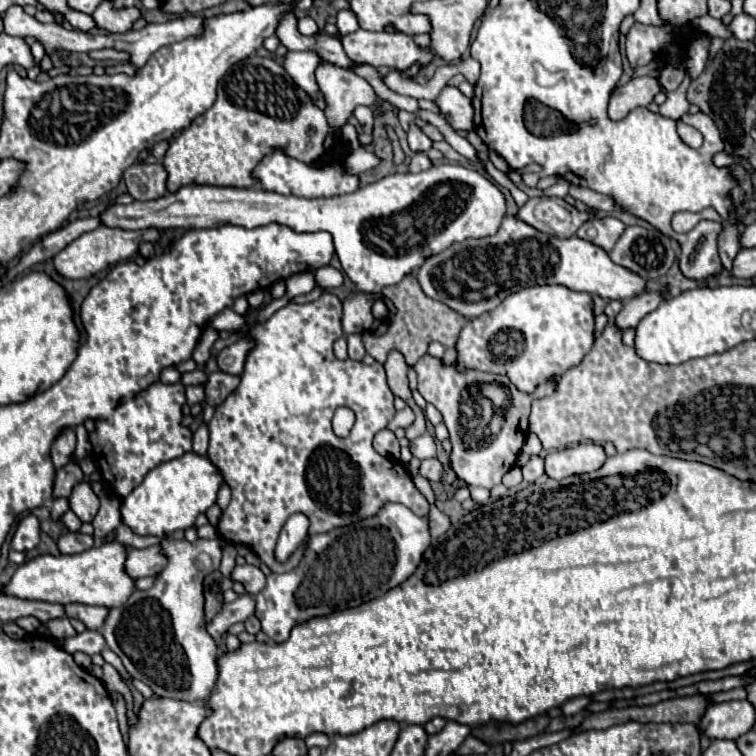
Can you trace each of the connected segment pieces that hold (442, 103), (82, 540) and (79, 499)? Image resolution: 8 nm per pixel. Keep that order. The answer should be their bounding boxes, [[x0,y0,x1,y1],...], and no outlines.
[[437,86,473,132],[57,532,95,554],[69,480,99,522]]

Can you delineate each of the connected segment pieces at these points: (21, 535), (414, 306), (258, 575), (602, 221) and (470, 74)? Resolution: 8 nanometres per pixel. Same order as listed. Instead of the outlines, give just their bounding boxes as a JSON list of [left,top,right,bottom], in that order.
[[11,514,41,552],[363,274,467,364],[233,564,267,594],[585,216,625,252],[457,56,479,84]]

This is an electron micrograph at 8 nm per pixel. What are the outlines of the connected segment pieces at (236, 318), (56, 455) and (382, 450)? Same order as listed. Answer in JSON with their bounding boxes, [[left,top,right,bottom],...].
[[209,308,245,330],[51,428,75,468],[373,428,399,460]]

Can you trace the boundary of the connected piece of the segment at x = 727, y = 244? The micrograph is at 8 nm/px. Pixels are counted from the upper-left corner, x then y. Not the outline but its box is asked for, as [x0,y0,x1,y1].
[719,224,739,270]

